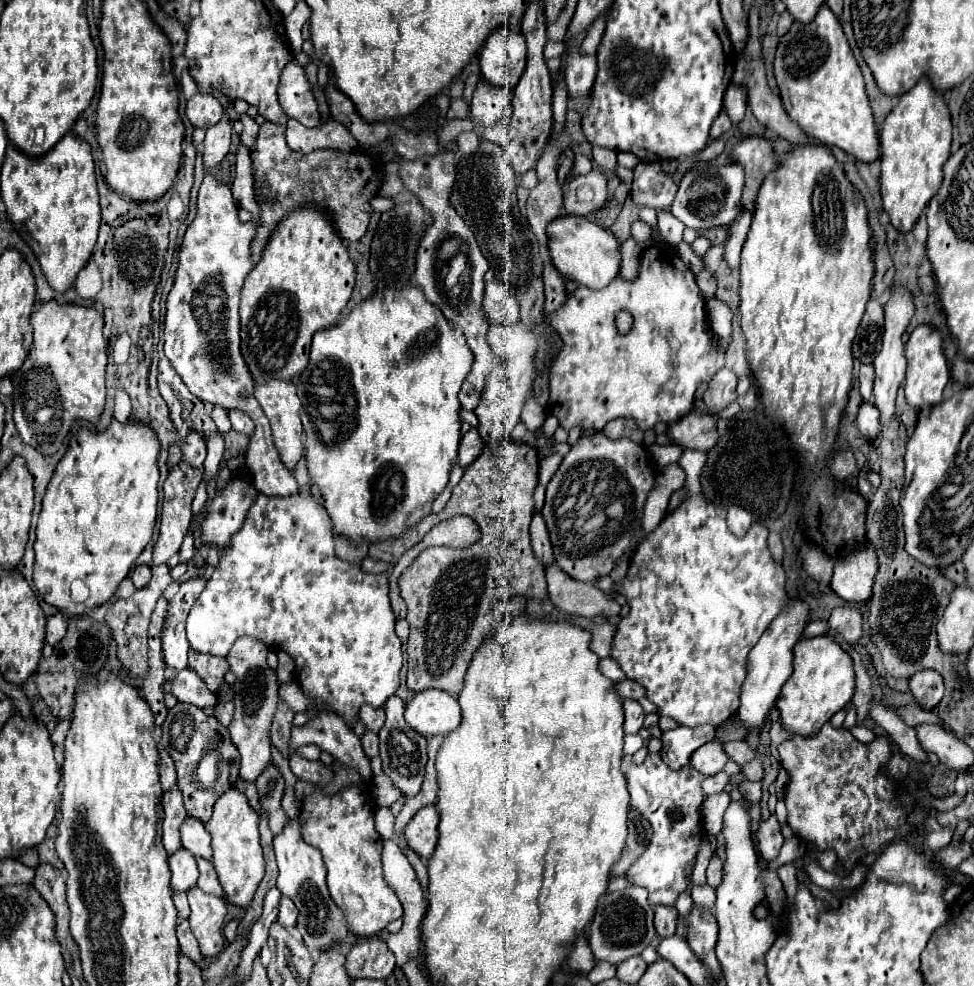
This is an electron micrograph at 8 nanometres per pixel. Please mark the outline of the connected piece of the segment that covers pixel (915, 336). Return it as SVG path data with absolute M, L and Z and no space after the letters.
M919 325L905 343L905 359L907 359L907 377L905 377L907 403L911 403L915 409L941 403L943 389L949 381L949 367L943 353L941 331L933 325Z

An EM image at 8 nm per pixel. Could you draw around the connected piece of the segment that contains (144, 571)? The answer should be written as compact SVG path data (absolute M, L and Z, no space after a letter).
M139 565L139 567L135 567L135 571L133 571L133 575L131 575L131 581L133 581L133 585L135 585L137 589L145 587L145 585L151 581L151 567L149 567L149 565Z

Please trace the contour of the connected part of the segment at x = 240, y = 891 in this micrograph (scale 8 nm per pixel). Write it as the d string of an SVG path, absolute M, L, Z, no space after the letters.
M229 789L215 803L213 817L205 827L213 839L211 841L213 865L217 869L221 887L225 891L225 899L231 901L233 905L247 907L265 873L265 861L259 845L259 813L251 809L245 793L237 789Z

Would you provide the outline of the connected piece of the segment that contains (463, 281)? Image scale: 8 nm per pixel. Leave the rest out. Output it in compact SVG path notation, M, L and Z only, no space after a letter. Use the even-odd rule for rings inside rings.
M451 119L447 121L447 125L443 127L443 131L437 135L439 139L439 151L435 155L425 155L421 159L415 161L407 161L399 155L393 157L393 161L399 165L399 177L403 181L403 187L413 193L415 197L419 197L423 209L427 211L427 215L431 217L431 223L425 225L423 235L419 239L419 247L415 251L415 283L423 289L425 297L435 303L443 315L463 331L469 349L475 355L473 367L467 375L467 379L463 381L463 387L459 391L459 401L463 409L473 411L481 399L481 391L485 385L485 377L487 373L493 369L493 353L487 345L487 327L489 321L483 313L483 293L485 293L485 281L483 275L489 269L487 259L483 257L471 229L465 225L465 221L461 219L461 215L451 207L449 197L451 197L451 189L453 189L453 181L455 181L455 153L451 153L447 147L457 139L459 133L463 131L471 131L475 129L475 123L471 119ZM455 257L465 257L465 267L459 275L459 281L455 287L447 287L445 279L451 271L451 261Z

